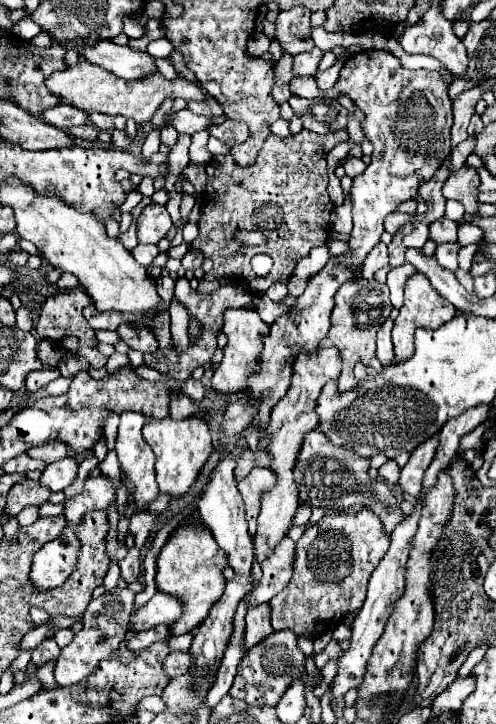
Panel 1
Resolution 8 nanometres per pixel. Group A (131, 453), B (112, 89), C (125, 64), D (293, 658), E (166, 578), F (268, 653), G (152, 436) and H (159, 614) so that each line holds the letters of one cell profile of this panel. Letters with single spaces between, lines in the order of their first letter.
A
B
C
D F
E
G
H

